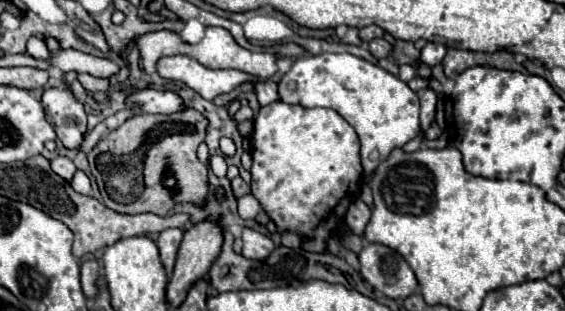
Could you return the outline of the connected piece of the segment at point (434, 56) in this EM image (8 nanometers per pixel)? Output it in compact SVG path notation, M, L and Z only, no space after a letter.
M427 43L421 49L421 61L427 63L429 67L433 67L433 65L439 65L443 61L445 53L447 53L445 45L441 45L441 43Z

